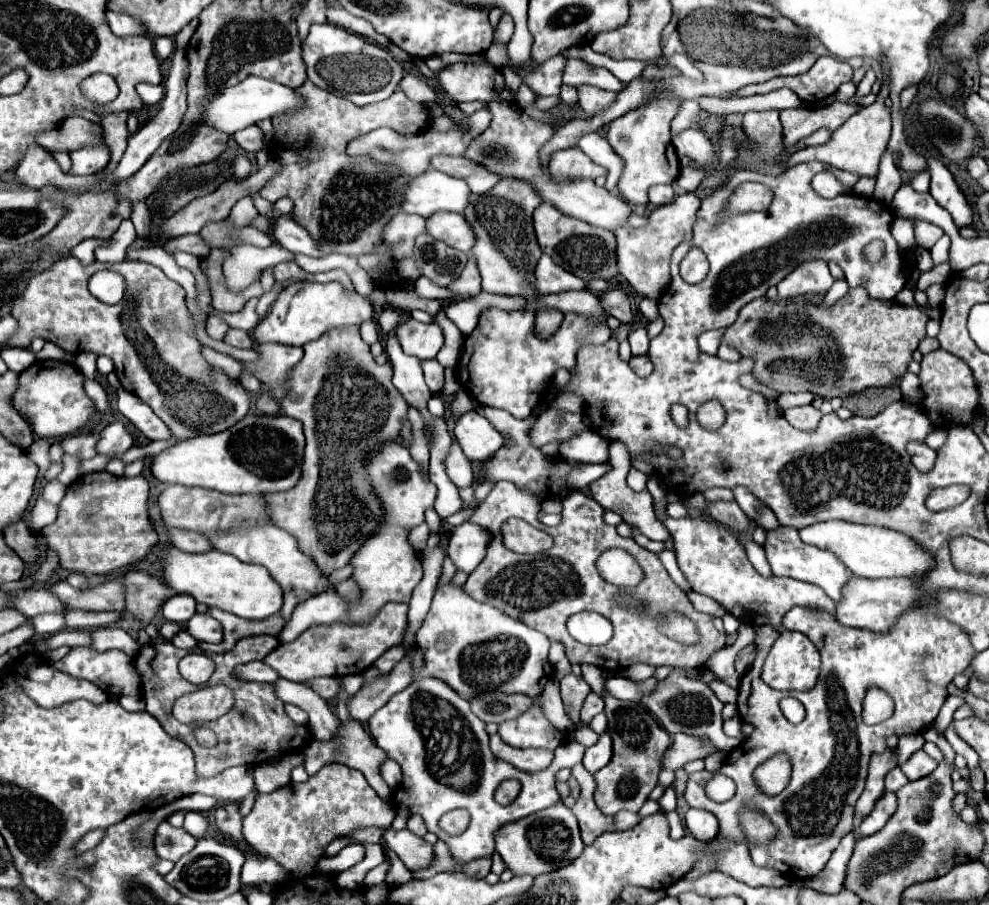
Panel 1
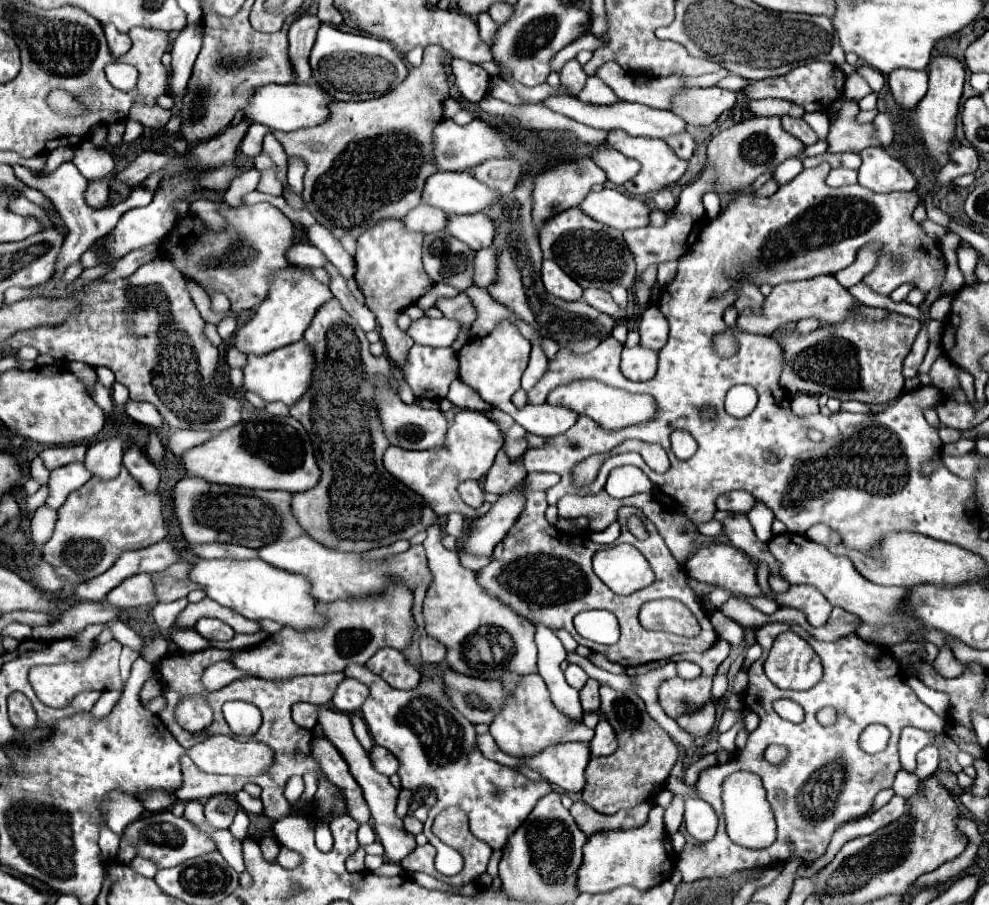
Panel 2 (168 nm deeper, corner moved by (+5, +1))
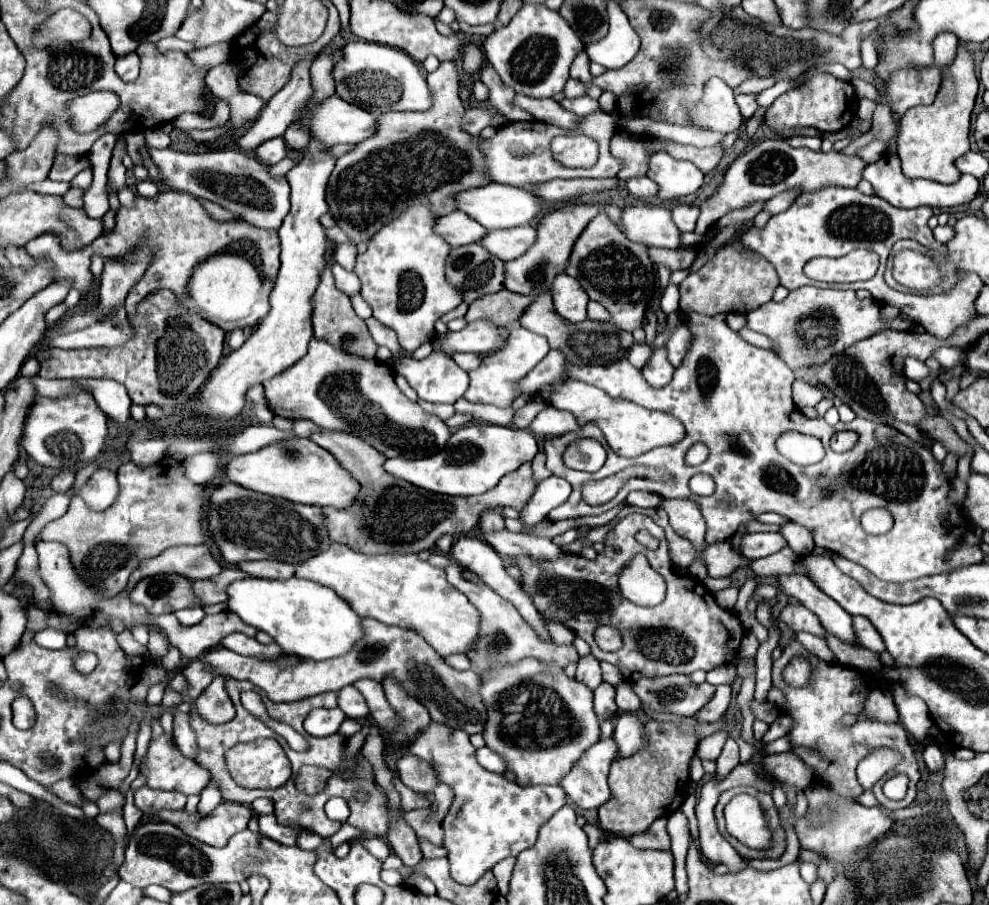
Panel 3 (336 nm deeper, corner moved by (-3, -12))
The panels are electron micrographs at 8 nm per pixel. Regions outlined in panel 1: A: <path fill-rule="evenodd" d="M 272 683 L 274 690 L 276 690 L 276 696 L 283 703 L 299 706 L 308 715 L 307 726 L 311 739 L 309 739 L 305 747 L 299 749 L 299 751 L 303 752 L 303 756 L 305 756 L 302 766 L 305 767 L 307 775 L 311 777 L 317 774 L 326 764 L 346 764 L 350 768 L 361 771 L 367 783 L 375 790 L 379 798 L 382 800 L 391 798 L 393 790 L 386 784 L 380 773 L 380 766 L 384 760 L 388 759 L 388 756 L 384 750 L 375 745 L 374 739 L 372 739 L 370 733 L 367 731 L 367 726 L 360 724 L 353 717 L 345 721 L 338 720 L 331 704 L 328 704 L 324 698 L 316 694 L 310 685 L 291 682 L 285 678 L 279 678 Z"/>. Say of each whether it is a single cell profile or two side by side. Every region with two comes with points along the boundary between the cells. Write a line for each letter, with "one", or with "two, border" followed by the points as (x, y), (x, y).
A: two, border (341, 721), (331, 738), (327, 740), (311, 739)

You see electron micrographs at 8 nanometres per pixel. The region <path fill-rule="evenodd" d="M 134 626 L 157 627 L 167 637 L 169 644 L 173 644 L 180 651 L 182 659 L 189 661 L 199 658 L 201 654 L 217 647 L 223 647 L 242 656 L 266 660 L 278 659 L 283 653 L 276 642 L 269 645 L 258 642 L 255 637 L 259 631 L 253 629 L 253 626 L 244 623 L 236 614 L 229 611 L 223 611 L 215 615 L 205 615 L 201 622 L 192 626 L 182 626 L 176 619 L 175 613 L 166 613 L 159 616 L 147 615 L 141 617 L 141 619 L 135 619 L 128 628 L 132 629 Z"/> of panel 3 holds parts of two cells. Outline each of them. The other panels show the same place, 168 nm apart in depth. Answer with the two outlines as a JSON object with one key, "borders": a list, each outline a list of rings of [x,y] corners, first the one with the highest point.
{"borders":[[[[223,611],[215,615],[205,615],[201,622],[192,626],[182,626],[176,619],[175,613],[166,613],[159,616],[147,615],[146,617],[141,617],[141,619],[135,619],[128,628],[132,629],[134,626],[157,627],[167,637],[169,644],[173,644],[180,651],[182,659],[189,661],[199,658],[201,654],[208,652],[208,650],[219,647],[221,639],[227,634],[242,633],[255,638],[256,633],[259,632],[229,611]]],[[[233,633],[223,636],[219,647],[223,647],[242,656],[266,660],[278,659],[283,653],[283,650],[276,645],[276,642],[265,645],[258,642],[256,638],[251,638],[242,633]]]]}

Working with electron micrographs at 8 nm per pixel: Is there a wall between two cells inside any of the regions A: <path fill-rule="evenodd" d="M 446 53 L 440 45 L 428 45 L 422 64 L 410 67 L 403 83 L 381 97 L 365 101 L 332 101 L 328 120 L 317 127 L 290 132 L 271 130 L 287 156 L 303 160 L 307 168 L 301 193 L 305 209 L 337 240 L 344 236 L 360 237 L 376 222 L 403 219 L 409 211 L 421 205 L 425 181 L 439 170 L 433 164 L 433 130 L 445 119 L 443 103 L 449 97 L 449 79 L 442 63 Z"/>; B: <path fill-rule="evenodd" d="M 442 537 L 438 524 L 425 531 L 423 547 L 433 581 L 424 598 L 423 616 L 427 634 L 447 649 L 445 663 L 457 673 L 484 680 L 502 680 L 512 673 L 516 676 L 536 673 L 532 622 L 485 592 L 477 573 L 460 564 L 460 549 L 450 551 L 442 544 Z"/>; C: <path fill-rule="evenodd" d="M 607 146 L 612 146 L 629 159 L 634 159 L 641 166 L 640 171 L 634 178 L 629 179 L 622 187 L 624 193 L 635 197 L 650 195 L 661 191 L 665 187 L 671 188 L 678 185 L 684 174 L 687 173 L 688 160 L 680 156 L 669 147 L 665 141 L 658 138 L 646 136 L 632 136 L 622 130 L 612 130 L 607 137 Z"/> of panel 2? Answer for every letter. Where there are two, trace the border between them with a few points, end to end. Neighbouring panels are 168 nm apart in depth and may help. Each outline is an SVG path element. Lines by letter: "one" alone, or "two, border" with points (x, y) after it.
A: one
B: one
C: one

